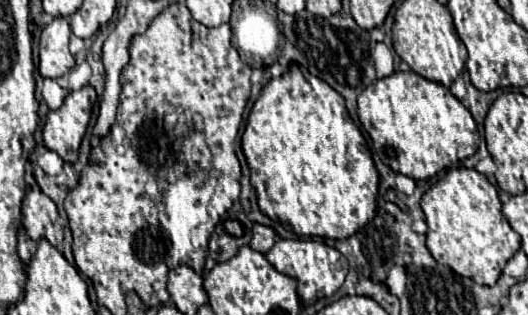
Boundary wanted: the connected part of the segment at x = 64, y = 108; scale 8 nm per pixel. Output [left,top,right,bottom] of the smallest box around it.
[43,85,95,161]

